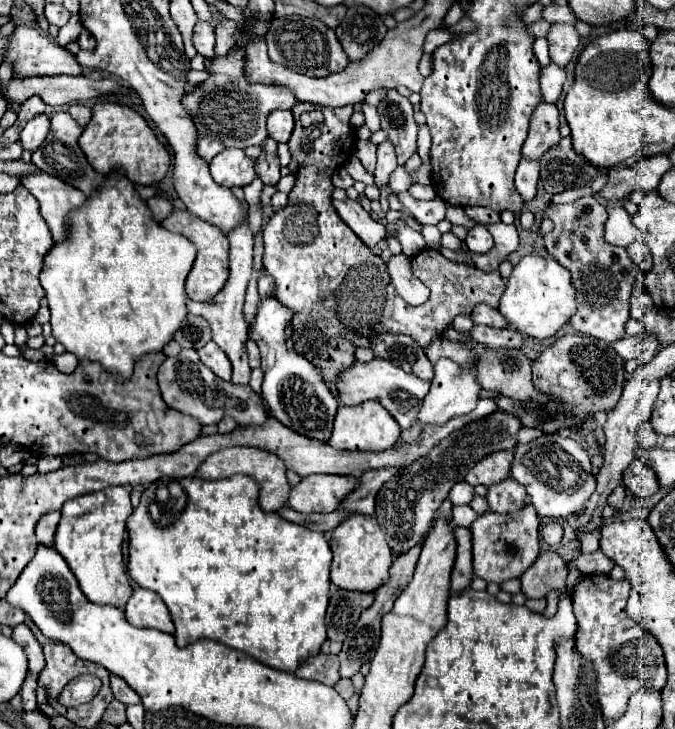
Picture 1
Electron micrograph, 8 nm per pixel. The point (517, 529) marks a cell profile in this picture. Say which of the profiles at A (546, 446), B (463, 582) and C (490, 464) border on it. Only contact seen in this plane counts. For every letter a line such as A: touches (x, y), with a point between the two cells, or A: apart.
A: touches (534, 508)
B: touches (471, 552)
C: apart

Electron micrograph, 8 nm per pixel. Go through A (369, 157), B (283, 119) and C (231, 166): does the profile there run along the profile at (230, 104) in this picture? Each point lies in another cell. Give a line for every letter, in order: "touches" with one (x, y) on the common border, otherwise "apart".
A: apart
B: touches (269, 114)
C: touches (235, 147)

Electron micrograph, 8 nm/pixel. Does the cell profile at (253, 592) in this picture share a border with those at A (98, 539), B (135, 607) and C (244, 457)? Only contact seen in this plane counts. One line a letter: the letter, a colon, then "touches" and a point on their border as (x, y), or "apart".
A: touches (127, 519)
B: touches (163, 603)
C: touches (245, 475)

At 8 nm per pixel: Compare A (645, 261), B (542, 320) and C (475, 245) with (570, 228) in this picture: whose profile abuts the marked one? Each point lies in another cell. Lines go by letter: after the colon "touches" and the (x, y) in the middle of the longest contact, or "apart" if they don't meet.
A: touches (632, 261)
B: touches (571, 282)
C: apart

